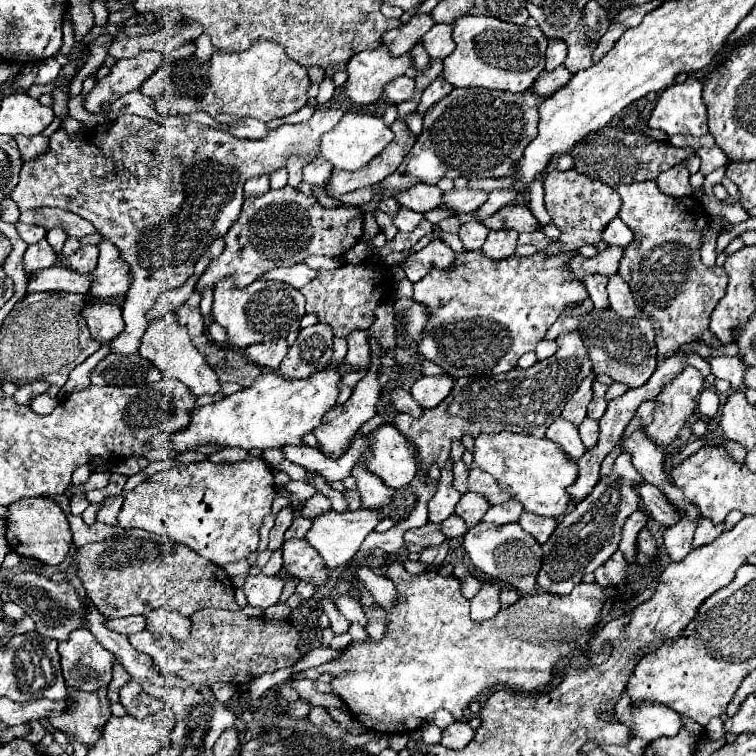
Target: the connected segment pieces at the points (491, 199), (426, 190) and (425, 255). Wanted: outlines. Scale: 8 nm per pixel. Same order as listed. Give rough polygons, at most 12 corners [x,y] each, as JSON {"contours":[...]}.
{"contours":[[[513,189],[493,190],[475,213],[478,220],[493,215],[516,197]],[[414,185],[398,193],[406,209],[426,213],[442,205],[436,185]],[[432,241],[404,261],[406,277],[416,283],[432,269],[454,263],[454,251]]]}

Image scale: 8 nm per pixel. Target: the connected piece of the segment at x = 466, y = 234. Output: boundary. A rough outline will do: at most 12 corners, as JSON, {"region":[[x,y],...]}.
{"region":[[466,223],[458,231],[464,249],[480,249],[488,229]]}

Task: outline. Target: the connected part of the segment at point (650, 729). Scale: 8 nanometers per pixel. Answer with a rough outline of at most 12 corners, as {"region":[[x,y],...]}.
{"region":[[632,703],[634,737],[676,735],[682,719],[656,703]]}

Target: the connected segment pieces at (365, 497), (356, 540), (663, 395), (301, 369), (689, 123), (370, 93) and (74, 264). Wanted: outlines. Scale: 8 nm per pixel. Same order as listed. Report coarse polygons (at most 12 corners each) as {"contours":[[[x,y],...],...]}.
{"contours":[[[372,435],[350,475],[356,479],[362,507],[382,509],[396,489],[366,467],[372,457]],[[328,511],[306,541],[326,567],[346,565],[388,513]],[[686,367],[658,393],[650,441],[666,447],[696,411],[704,377]],[[326,323],[302,329],[282,359],[286,379],[304,379],[332,359]],[[690,75],[660,93],[650,129],[708,135],[702,83]],[[386,47],[356,53],[346,93],[358,105],[380,99],[404,75],[410,55]],[[82,245],[70,267],[90,273],[98,265],[98,247]]]}

